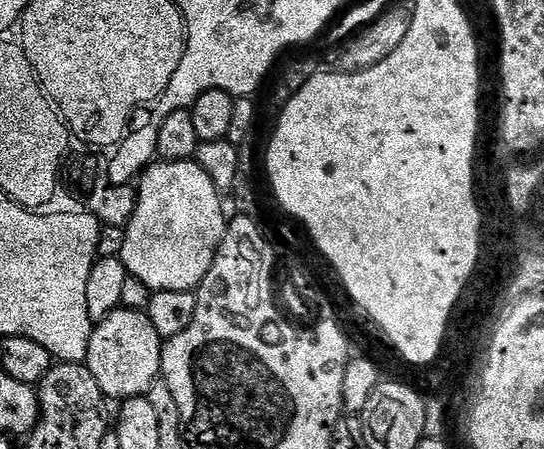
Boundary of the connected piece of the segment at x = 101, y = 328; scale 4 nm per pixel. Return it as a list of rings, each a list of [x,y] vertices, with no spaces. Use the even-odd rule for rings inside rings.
[[[120,306],[119,310],[109,313],[109,317],[100,319],[94,324],[85,365],[91,370],[93,377],[97,377],[97,385],[101,385],[108,400],[138,399],[146,396],[147,390],[154,385],[156,379],[160,378],[163,366],[163,343],[146,313],[130,311],[127,307]]]

